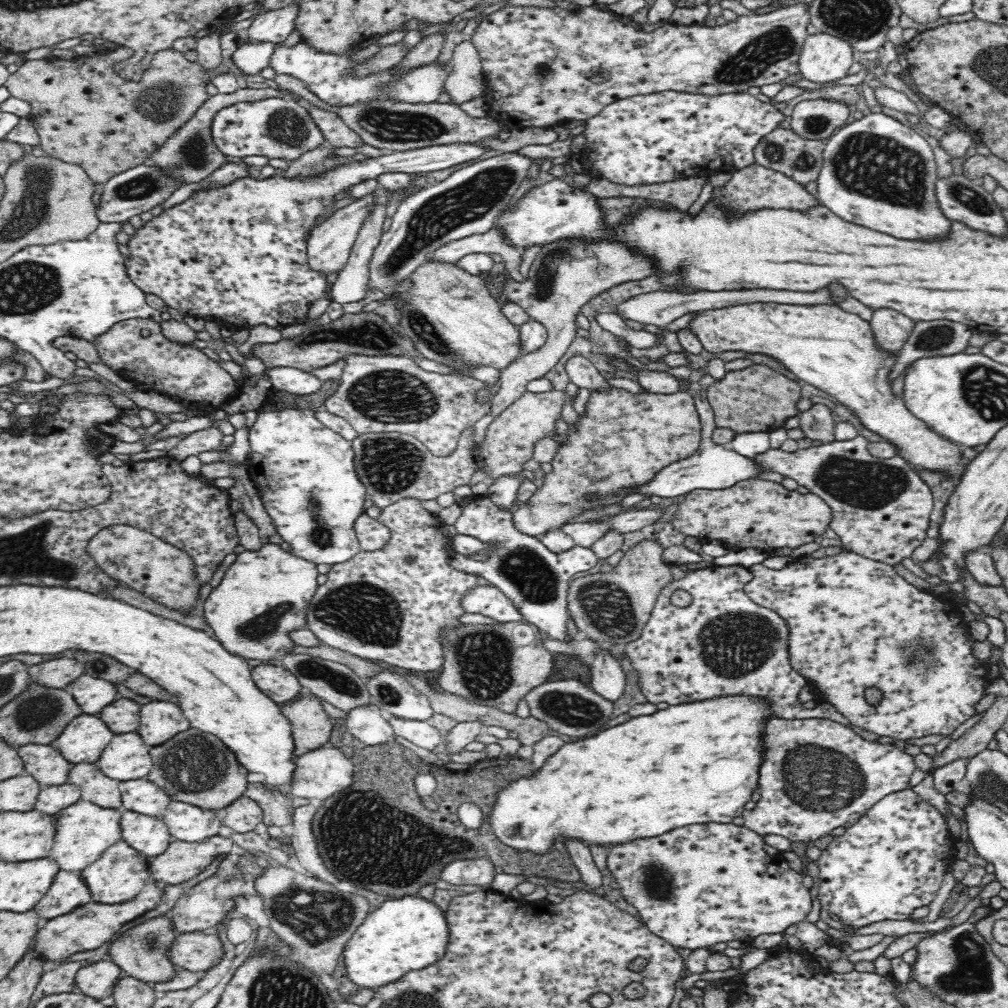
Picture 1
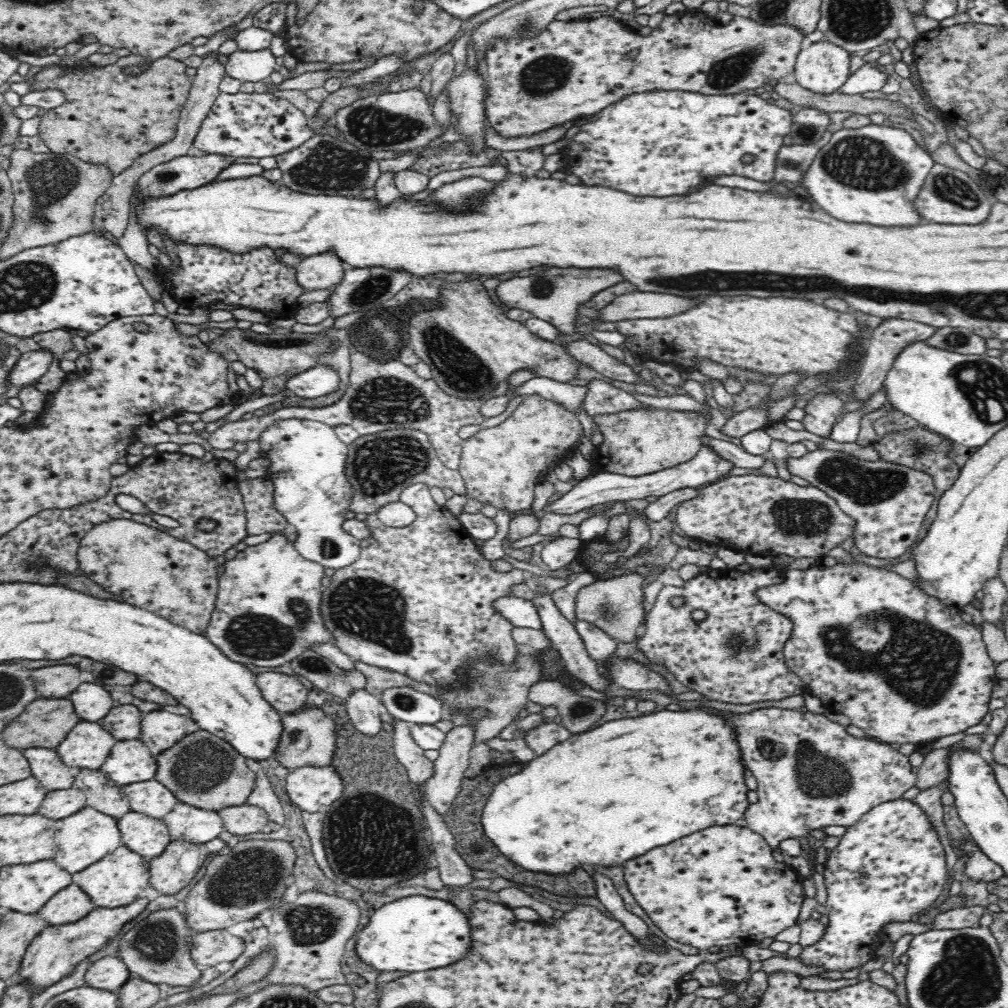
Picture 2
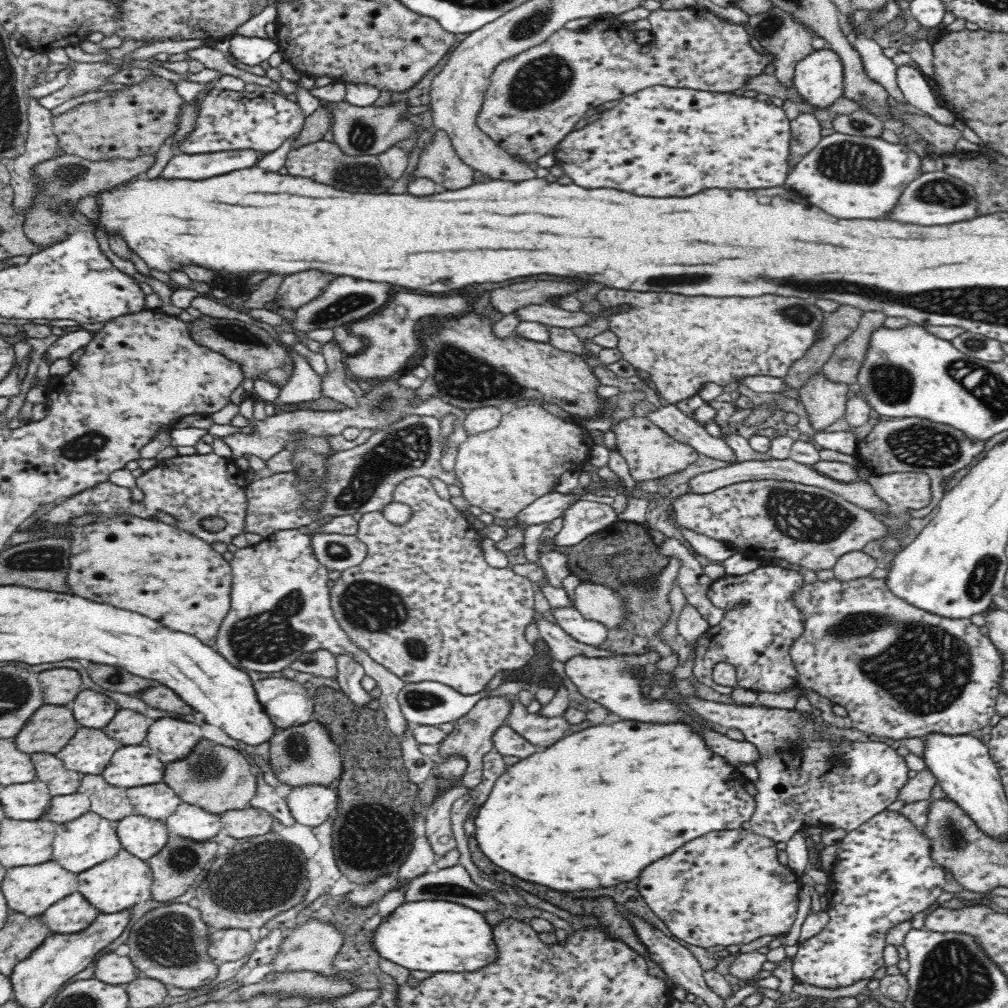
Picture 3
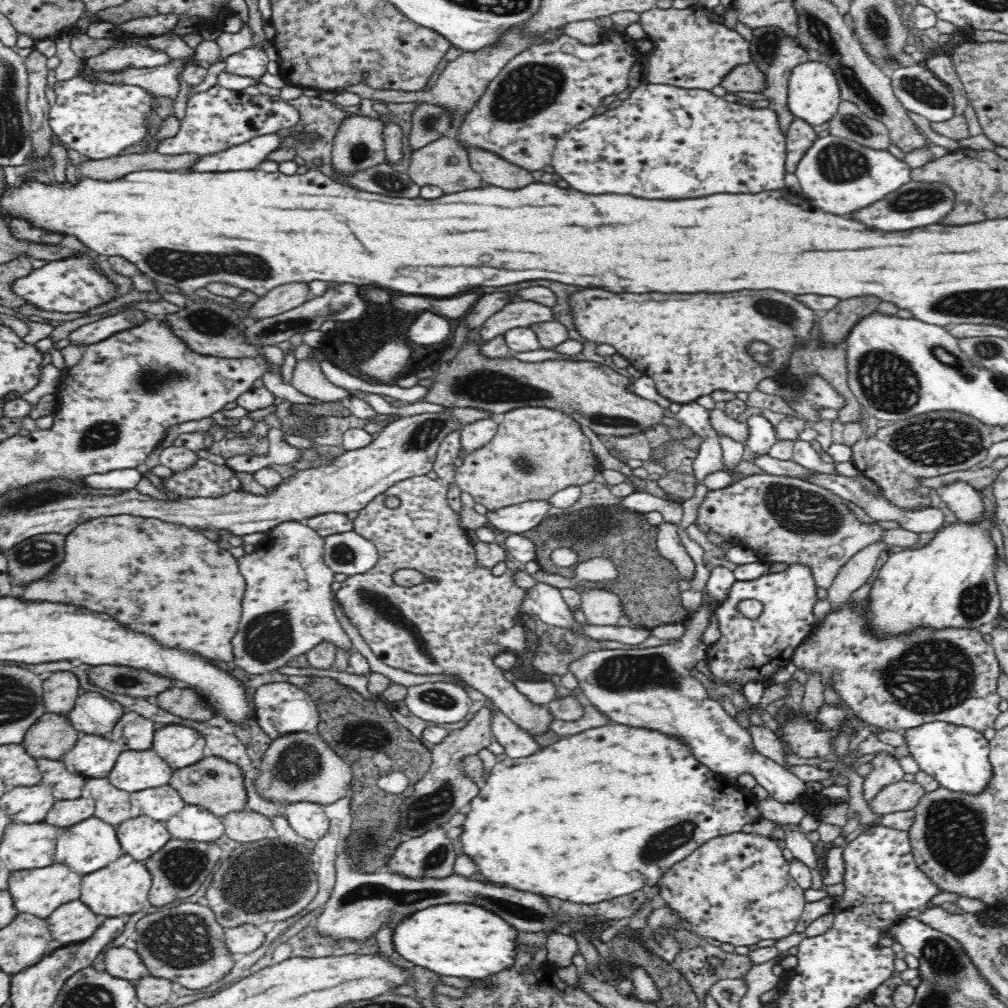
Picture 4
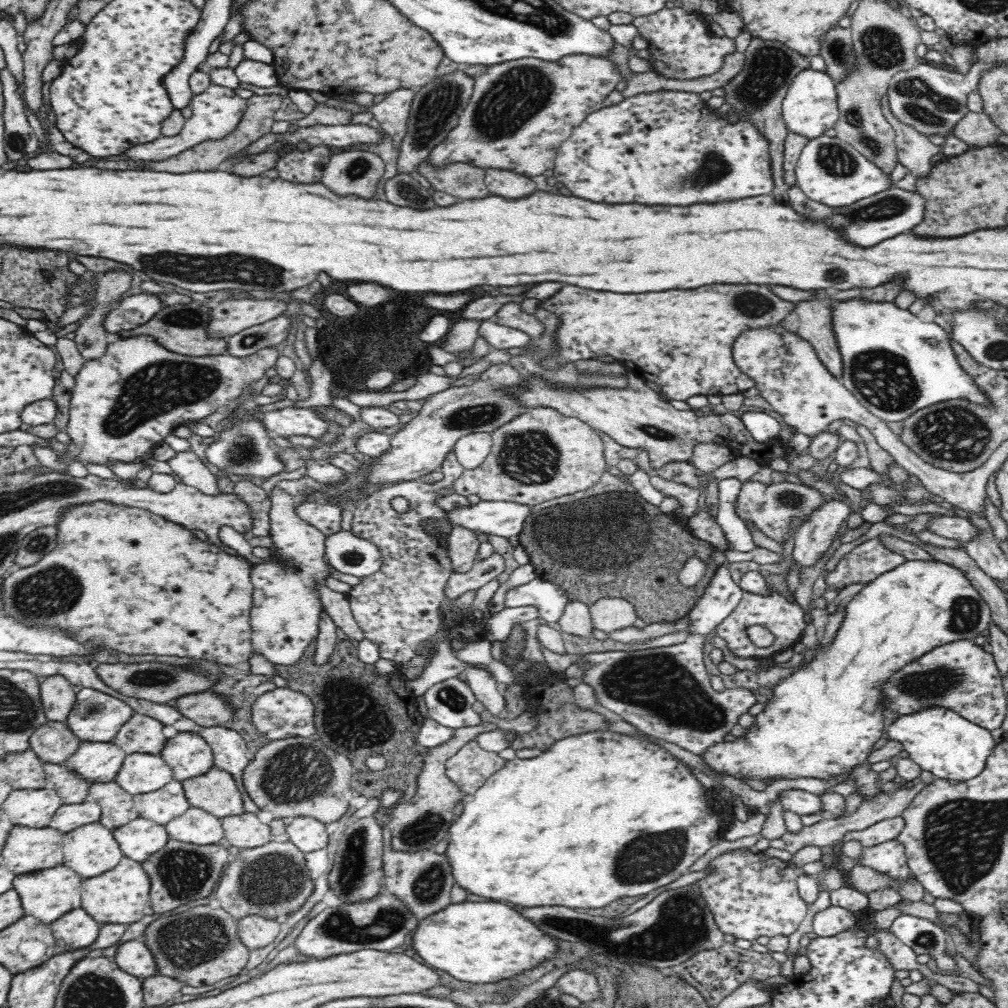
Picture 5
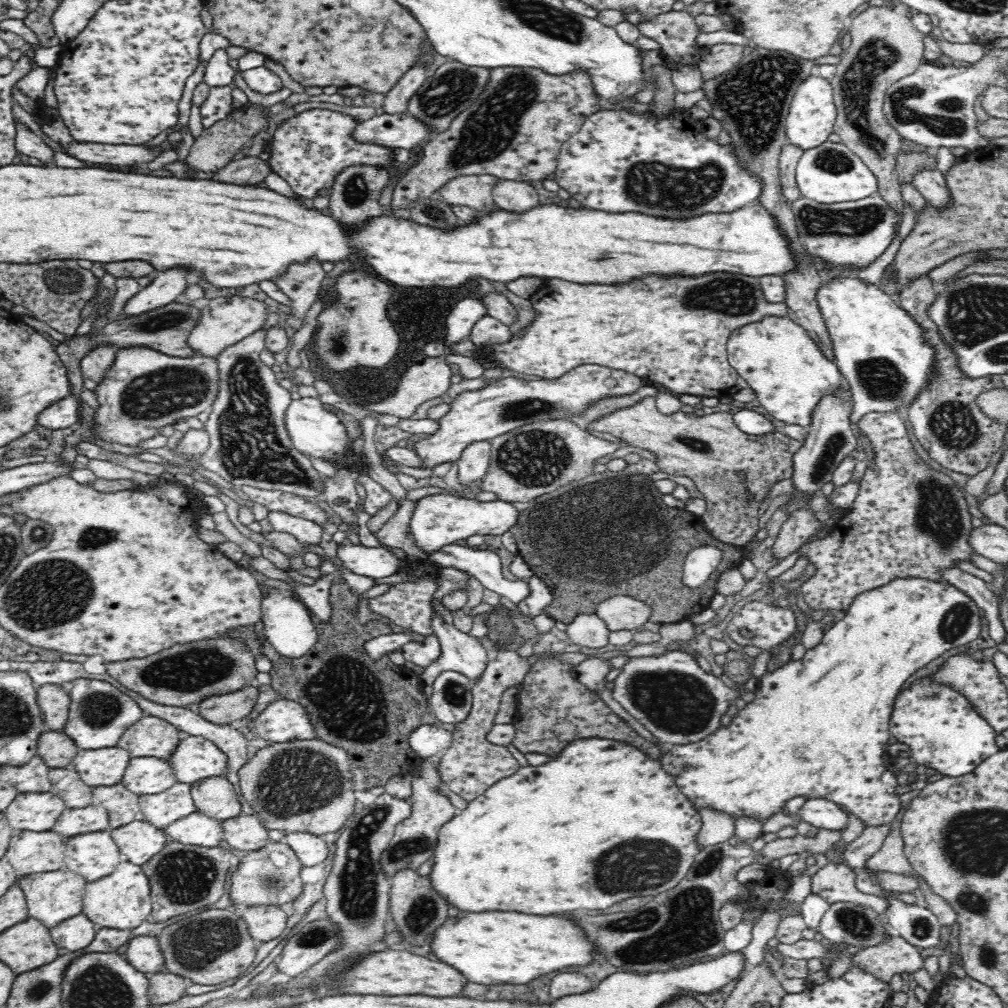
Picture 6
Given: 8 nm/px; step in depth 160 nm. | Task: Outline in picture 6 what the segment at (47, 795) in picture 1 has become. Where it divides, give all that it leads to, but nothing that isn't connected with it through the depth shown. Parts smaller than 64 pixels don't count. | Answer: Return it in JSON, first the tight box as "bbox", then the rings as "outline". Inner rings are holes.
{"bbox":[52,804,110,837],"outline":[[[94,804],[80,808],[65,807],[52,826],[52,831],[67,837],[107,829],[110,829],[108,811],[103,806]]]}

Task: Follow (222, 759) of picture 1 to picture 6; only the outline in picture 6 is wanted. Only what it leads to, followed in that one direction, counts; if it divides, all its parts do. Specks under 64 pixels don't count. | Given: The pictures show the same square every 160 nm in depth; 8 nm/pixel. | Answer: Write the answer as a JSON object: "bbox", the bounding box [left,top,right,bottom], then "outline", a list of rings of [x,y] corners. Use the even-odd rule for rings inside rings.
{"bbox":[191,774,241,821],"outline":[[[223,774],[192,784],[191,795],[196,810],[210,818],[223,821],[241,814],[235,786]]]}

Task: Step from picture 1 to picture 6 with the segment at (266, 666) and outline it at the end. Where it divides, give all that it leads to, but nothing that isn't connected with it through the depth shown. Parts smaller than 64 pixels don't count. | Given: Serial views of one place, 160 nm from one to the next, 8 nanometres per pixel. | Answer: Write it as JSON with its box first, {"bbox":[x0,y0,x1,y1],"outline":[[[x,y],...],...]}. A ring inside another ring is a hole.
{"bbox":[255,697,317,743],"outline":[[[283,697],[261,710],[255,728],[264,740],[273,743],[317,738],[308,711],[298,702]]]}

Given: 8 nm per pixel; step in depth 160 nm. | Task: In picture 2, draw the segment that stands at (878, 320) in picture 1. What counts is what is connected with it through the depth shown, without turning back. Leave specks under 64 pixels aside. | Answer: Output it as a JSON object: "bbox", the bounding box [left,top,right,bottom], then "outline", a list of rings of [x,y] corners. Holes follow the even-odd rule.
{"bbox":[853,318,936,403],"outline":[[[882,318],[877,327],[870,330],[870,336],[864,346],[864,358],[860,364],[859,375],[853,386],[853,396],[864,403],[866,398],[872,396],[882,388],[888,371],[892,368],[896,357],[904,350],[904,347],[910,346],[913,342],[918,342],[930,338],[930,334],[936,330],[936,327],[928,324],[922,324],[914,320],[904,320],[903,318]]]}

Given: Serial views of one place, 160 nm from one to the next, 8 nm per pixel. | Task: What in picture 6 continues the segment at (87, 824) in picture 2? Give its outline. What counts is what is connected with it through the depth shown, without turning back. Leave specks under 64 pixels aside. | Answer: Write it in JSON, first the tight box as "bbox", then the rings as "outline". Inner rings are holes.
{"bbox":[65,829,124,883],"outline":[[[110,829],[96,830],[84,834],[74,834],[67,838],[65,852],[65,868],[83,876],[87,883],[92,883],[112,874],[113,870],[124,858],[119,851],[118,845],[113,841]]]}

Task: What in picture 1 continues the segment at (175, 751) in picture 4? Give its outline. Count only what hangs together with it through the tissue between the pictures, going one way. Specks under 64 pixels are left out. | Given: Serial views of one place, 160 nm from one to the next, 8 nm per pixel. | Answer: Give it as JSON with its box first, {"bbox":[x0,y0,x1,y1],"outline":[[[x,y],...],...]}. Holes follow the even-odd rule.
{"bbox":[136,700,190,747],"outline":[[[151,700],[141,705],[140,726],[136,732],[150,747],[166,742],[174,734],[190,728],[183,710],[168,700]]]}

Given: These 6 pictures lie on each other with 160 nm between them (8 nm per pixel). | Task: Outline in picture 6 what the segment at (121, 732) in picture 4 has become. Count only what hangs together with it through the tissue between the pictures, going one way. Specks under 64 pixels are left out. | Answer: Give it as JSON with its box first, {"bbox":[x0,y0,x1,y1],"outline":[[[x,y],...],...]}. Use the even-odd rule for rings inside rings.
{"bbox":[117,715,178,760],"outline":[[[144,715],[124,731],[117,746],[127,750],[131,758],[156,757],[167,760],[178,746],[178,731],[165,720]]]}

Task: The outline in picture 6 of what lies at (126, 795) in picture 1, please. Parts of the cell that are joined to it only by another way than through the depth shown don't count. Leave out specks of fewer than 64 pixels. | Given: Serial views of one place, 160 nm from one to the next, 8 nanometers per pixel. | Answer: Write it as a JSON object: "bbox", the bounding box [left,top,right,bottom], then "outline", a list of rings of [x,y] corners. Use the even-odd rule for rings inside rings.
{"bbox":[139,782,197,829],"outline":[[[176,782],[158,794],[139,795],[139,803],[142,817],[159,829],[197,811],[191,785],[184,782]]]}

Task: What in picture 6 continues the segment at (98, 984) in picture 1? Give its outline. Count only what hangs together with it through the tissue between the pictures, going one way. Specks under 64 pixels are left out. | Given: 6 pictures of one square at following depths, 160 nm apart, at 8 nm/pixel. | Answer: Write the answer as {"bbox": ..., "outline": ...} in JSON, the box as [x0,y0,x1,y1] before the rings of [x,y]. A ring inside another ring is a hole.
{"bbox":[123,936,165,976],"outline":[[[137,936],[128,943],[123,958],[138,972],[149,976],[165,970],[164,957],[156,937]]]}

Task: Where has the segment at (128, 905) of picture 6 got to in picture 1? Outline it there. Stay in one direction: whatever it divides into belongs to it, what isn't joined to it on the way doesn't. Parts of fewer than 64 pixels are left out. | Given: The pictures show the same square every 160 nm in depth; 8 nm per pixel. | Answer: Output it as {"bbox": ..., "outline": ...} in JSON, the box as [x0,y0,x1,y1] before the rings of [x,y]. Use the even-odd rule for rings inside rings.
{"bbox":[80,838,152,905],"outline":[[[123,838],[109,846],[98,860],[81,870],[80,875],[90,890],[92,901],[108,905],[132,900],[140,894],[148,879],[152,878],[149,858],[132,848]]]}

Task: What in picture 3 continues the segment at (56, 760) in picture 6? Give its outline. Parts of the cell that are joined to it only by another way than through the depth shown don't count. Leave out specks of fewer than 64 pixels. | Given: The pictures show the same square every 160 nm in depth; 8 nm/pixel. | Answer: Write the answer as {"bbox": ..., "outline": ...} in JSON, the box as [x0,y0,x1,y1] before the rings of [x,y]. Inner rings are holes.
{"bbox":[12,703,79,755],"outline":[[[45,703],[12,740],[18,750],[29,755],[39,752],[56,754],[68,744],[79,727],[70,705]]]}

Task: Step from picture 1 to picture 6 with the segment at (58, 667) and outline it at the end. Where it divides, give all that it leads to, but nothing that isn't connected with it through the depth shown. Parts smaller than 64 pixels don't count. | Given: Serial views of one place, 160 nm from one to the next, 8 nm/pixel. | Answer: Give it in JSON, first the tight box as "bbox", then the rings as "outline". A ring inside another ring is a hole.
{"bbox":[37,684,70,731],"outline":[[[44,684],[37,689],[37,703],[49,730],[62,731],[70,712],[70,695],[60,685]]]}

